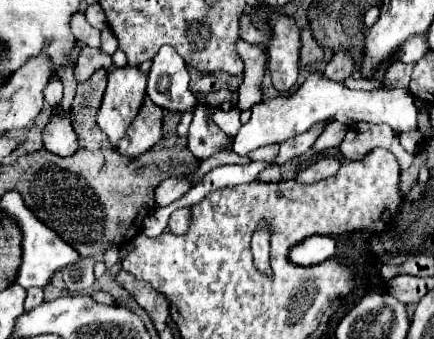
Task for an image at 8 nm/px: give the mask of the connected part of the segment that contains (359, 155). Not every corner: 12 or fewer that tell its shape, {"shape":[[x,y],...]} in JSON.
{"shape":[[382,123],[350,127],[340,151],[350,161],[372,149],[392,151],[402,169],[414,163],[398,133]]}

